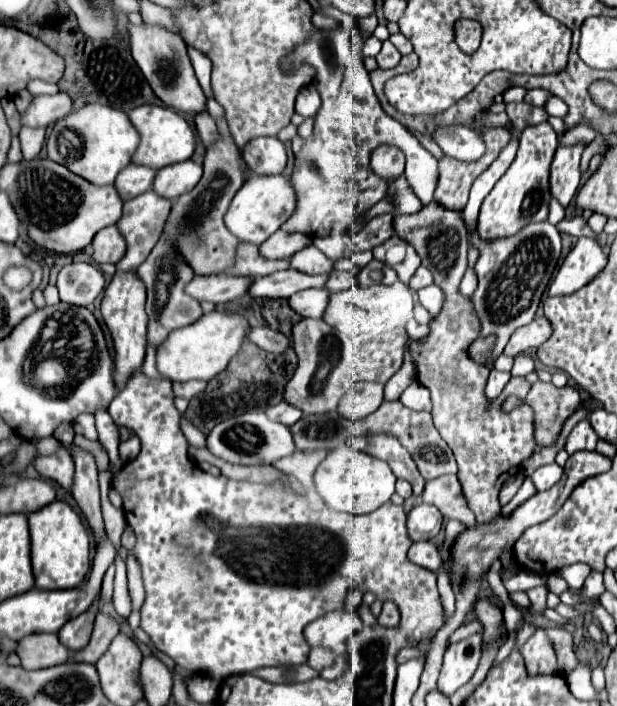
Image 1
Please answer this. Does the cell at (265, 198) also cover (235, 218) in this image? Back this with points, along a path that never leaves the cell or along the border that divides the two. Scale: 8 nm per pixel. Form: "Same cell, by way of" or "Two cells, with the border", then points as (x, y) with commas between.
Same cell, by way of (252, 210)

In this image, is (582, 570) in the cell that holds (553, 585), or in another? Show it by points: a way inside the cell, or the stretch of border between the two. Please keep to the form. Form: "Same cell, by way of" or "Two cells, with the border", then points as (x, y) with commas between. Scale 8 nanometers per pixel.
Two cells, with the border (558, 573), (570, 585), (569, 591)

